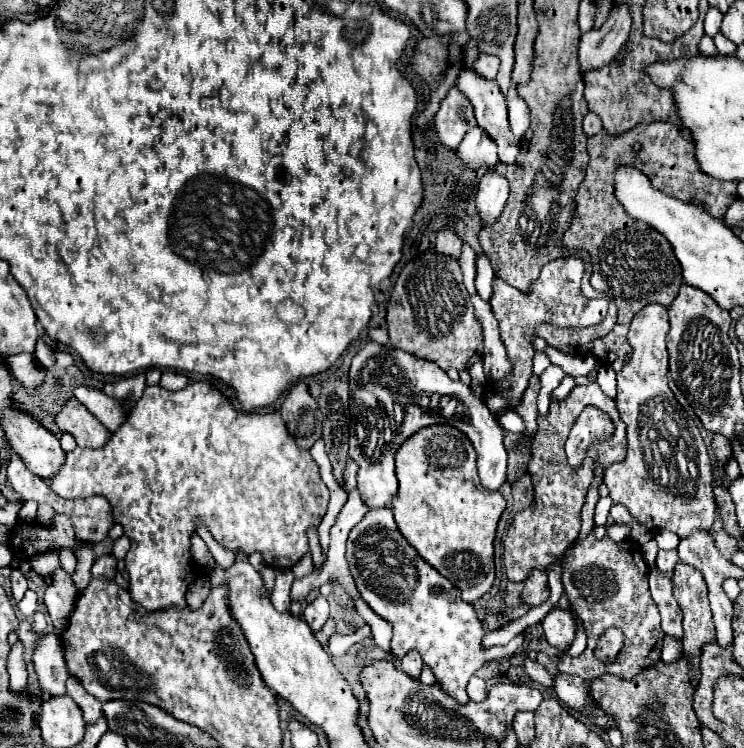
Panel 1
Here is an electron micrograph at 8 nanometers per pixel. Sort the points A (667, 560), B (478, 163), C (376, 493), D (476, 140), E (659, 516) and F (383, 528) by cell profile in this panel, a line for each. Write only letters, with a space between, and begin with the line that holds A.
A
B D
C
E
F

